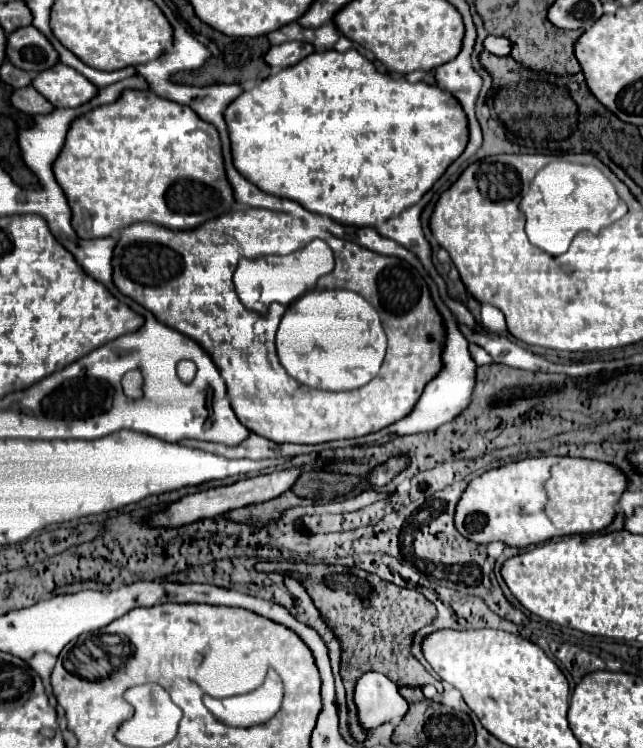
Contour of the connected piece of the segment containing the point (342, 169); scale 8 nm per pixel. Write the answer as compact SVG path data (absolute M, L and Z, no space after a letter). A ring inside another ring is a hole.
M348 49L344 53L340 51L322 51L322 53L312 53L302 63L296 63L294 67L282 69L280 73L264 79L260 85L256 85L250 91L244 91L230 103L226 109L226 123L230 123L230 141L232 141L232 155L234 155L234 165L246 179L250 179L256 187L262 191L270 191L270 195L282 195L286 199L294 199L302 203L308 211L326 215L338 223L354 225L354 227L376 227L376 223L388 221L394 215L400 215L404 209L410 205L418 203L426 191L432 189L432 185L444 175L444 171L464 153L466 143L468 143L468 117L454 99L452 93L446 89L440 89L438 85L428 85L428 83L408 83L404 77L392 79L388 73L382 73L374 67L372 61L368 61L364 55L360 55L356 49Z

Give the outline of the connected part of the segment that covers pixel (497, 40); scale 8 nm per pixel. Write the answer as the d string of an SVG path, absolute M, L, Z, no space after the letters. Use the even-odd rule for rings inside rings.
M488 35L484 39L484 47L486 47L486 51L490 51L494 55L510 55L512 53L512 41L506 39L506 37Z

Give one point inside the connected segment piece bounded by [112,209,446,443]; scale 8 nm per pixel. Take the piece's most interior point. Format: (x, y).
(184, 277)

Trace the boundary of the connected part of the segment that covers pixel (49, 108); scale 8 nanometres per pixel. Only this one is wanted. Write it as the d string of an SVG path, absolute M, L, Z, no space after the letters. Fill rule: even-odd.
M34 87L16 89L12 93L10 101L16 109L20 109L26 115L48 115L54 111L54 105L50 101L46 101Z

